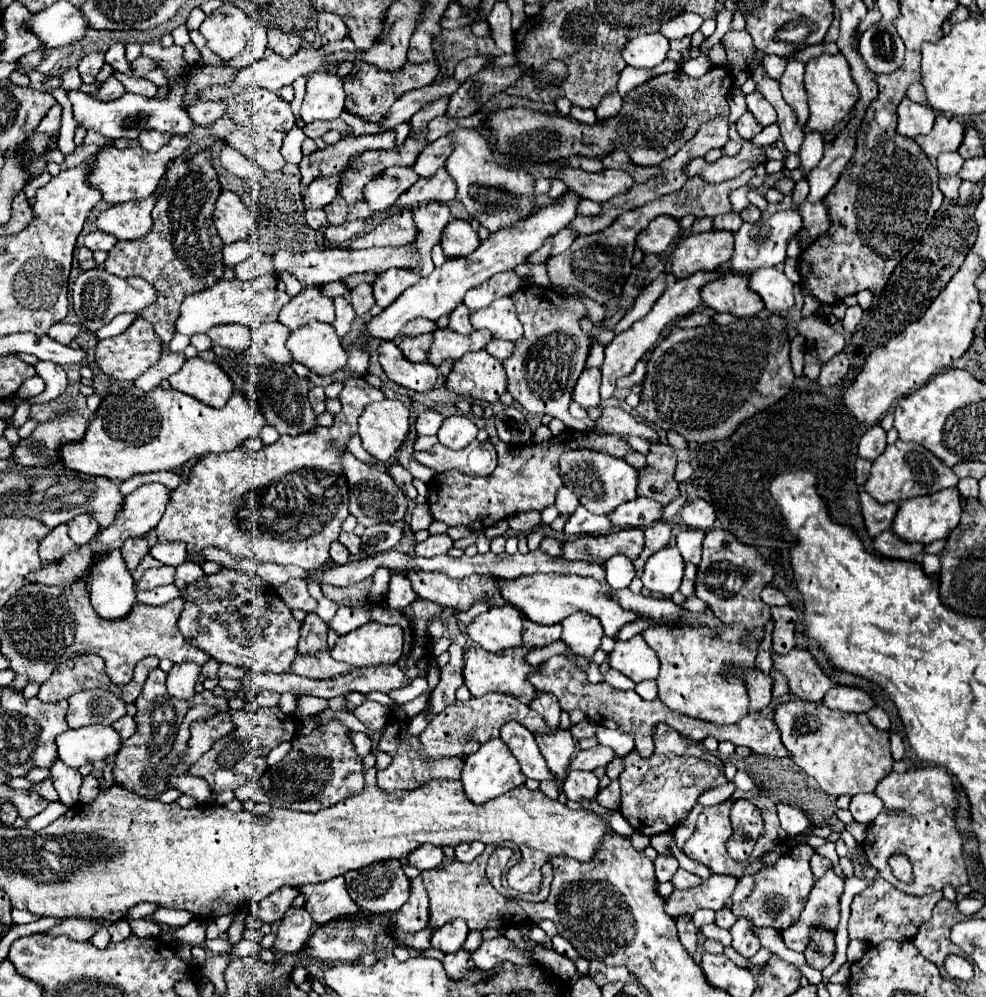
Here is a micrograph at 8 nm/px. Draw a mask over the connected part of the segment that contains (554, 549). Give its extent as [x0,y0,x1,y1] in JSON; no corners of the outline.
[540,538,562,556]

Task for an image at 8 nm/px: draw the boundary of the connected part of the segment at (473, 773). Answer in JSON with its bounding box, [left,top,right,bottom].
[462,738,526,804]

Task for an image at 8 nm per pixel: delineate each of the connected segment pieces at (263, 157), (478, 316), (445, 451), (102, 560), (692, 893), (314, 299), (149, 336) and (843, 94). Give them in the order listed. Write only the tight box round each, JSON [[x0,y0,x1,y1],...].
[[224,88,296,172],[470,296,522,342],[412,442,496,476],[90,550,136,620],[664,874,736,920],[278,286,334,330],[96,318,162,380],[804,54,860,134]]

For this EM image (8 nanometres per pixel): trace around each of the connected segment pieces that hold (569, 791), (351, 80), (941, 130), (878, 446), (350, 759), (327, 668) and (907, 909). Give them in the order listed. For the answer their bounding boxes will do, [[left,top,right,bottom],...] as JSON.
[[562,770,598,802],[344,62,438,122],[916,116,964,158],[858,424,886,460],[234,720,364,812],[292,652,352,678],[848,876,942,944]]

